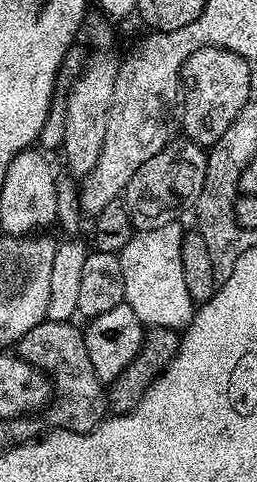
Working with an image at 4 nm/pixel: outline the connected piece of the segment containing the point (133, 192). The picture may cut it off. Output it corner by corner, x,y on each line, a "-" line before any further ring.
173,139
168,142
154,159
146,159
138,171
134,171
134,176
130,178
130,183
126,183
122,200
128,209
128,214
132,220
133,230
145,233
158,227
166,227
177,220
179,213
184,213
195,206
198,195
202,195
202,183
206,183
206,167
208,166
208,155
203,145
196,145
187,139

